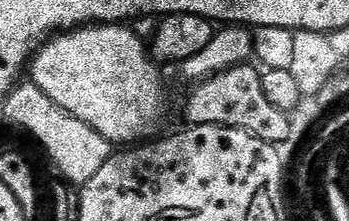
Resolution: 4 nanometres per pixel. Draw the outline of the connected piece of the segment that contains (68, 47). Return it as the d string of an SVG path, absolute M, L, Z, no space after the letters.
M89 24L69 30L45 42L30 62L31 85L37 86L42 93L50 96L50 100L54 100L54 104L97 130L107 142L113 144L135 143L140 129L150 125L164 110L161 67L154 61L146 42L128 28L124 24Z

